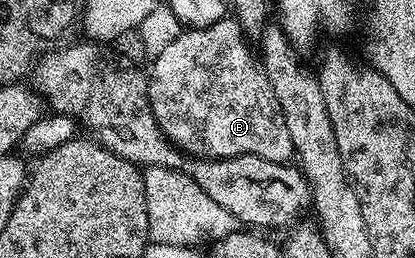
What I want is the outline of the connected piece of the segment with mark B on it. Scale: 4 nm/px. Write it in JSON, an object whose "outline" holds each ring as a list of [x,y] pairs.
{"outline":[[[225,16],[209,26],[197,26],[195,28],[181,29],[180,35],[166,48],[162,48],[159,54],[151,59],[152,70],[148,74],[148,99],[150,108],[162,128],[162,132],[169,138],[179,150],[185,154],[191,154],[197,158],[237,158],[243,154],[253,154],[262,156],[271,162],[288,162],[293,157],[292,141],[290,140],[290,131],[286,129],[286,116],[282,116],[282,108],[278,104],[278,96],[274,96],[274,88],[266,76],[261,59],[248,47],[249,39],[236,19],[232,16]]]}

